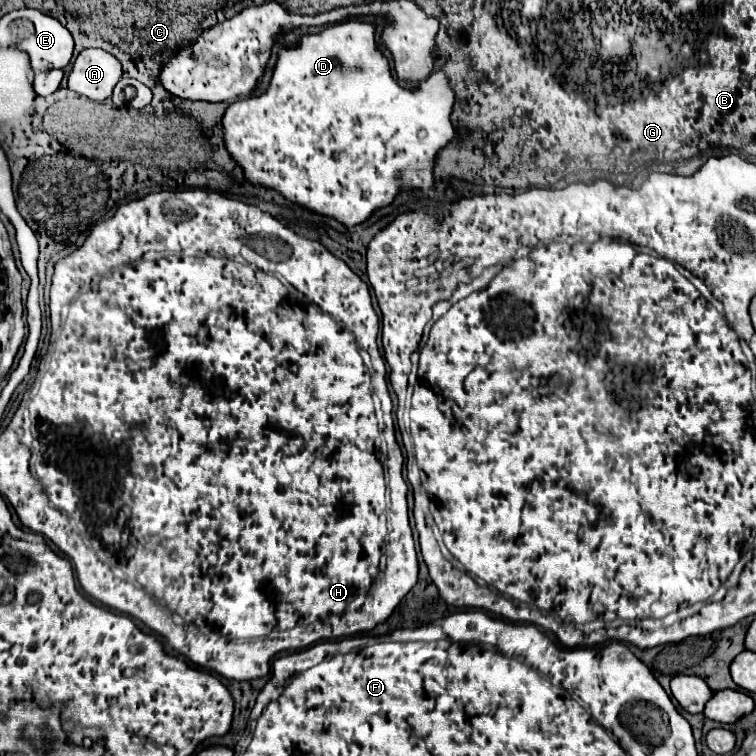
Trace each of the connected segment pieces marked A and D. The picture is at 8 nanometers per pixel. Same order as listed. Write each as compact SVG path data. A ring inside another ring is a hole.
M84 49L68 75L68 89L92 101L104 101L122 77L122 65L104 49Z
M346 19L334 25L328 25L324 31L320 33L310 33L310 35L302 35L300 41L294 47L284 47L278 51L278 61L272 69L272 79L270 79L270 87L256 97L248 97L248 99L240 99L234 101L232 105L228 105L228 109L224 111L222 117L222 129L224 129L224 147L230 153L230 157L234 159L236 165L242 167L244 171L244 179L256 187L264 187L264 189L272 189L276 193L280 193L284 199L312 211L324 217L332 217L338 223L342 223L344 227L354 227L364 223L376 209L388 207L402 191L426 191L426 193L434 193L436 185L434 185L434 165L436 165L436 155L450 143L458 143L458 139L462 137L462 133L470 135L470 129L458 129L452 121L450 115L454 111L454 103L456 103L456 93L450 85L450 79L446 75L446 71L442 67L438 67L430 79L422 81L416 87L402 87L390 71L390 63L388 59L382 55L382 51L378 51L376 45L376 23L368 23L368 21L356 21L356 19Z

